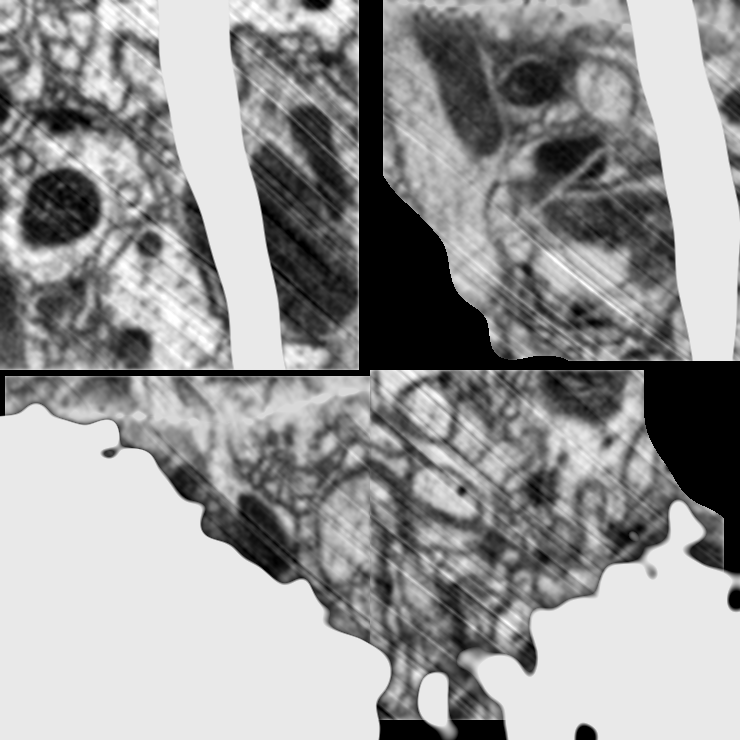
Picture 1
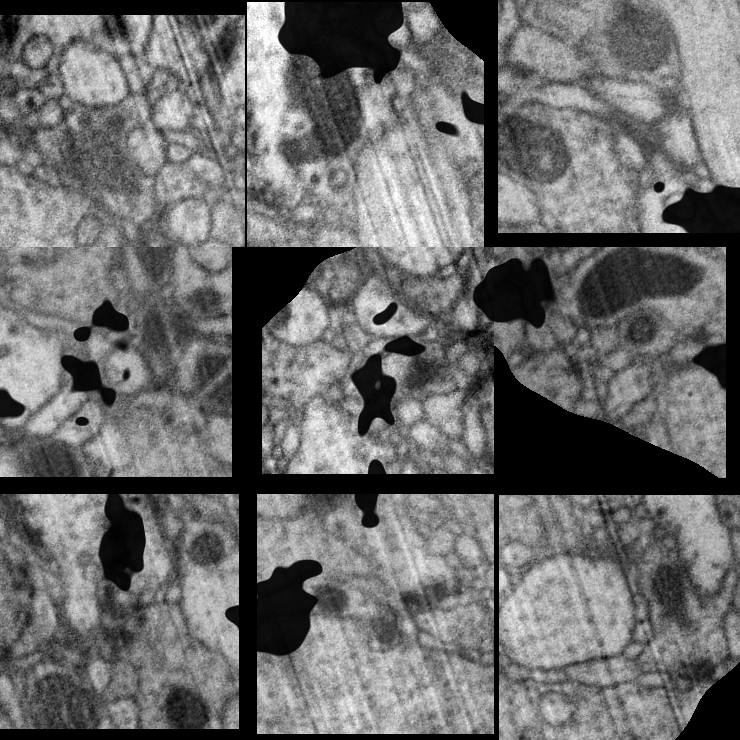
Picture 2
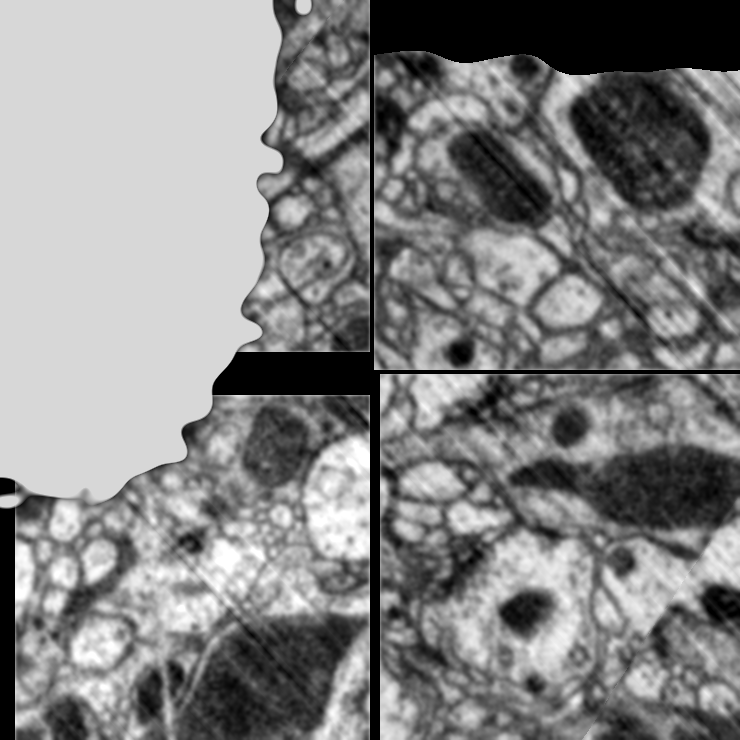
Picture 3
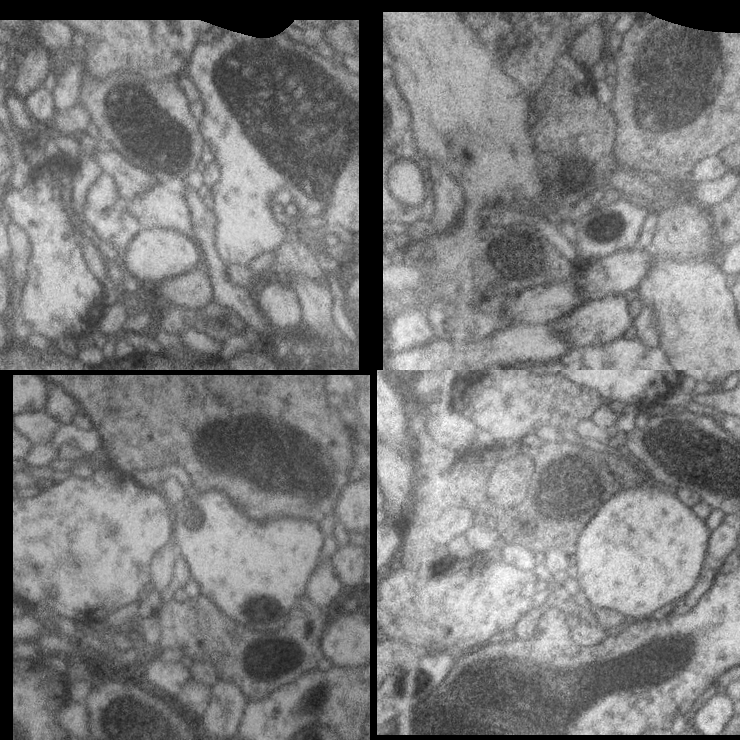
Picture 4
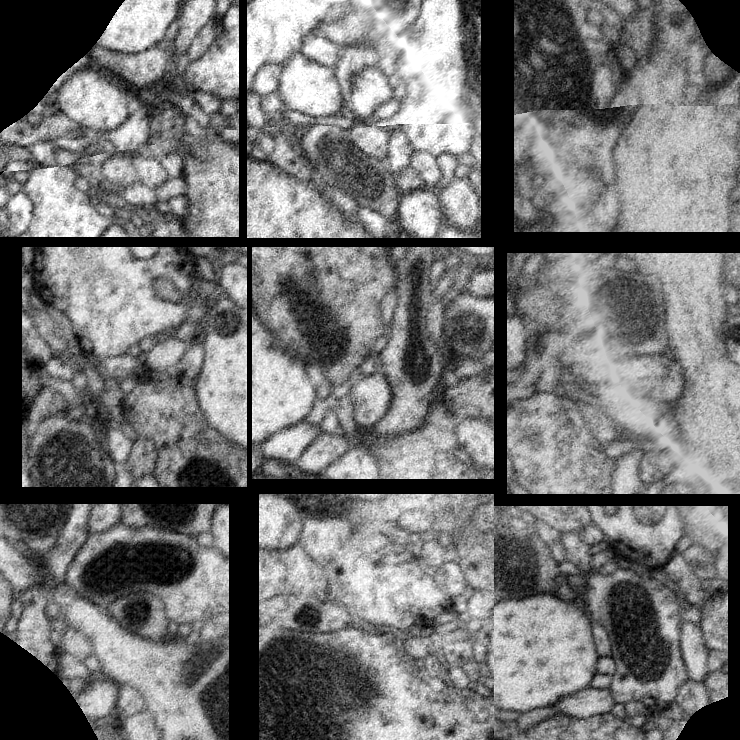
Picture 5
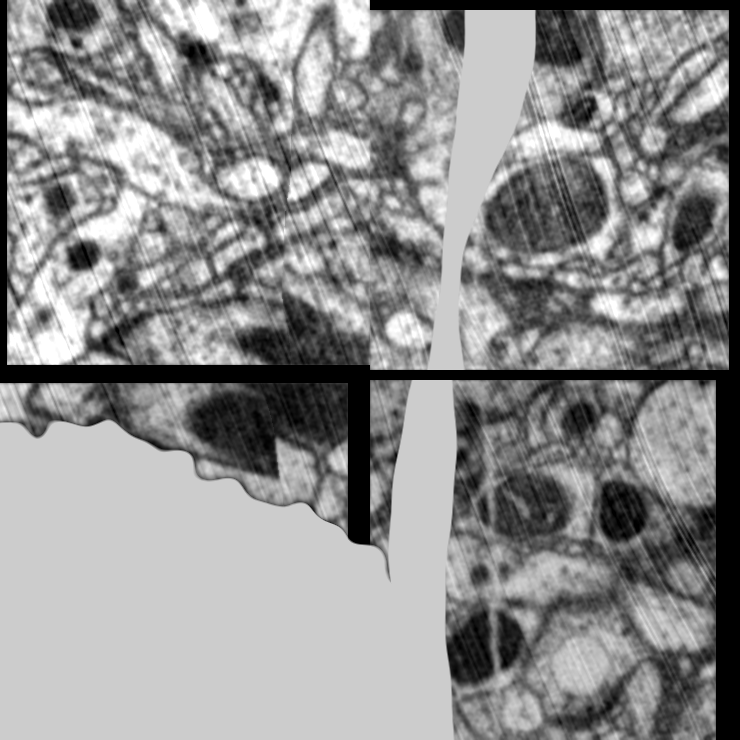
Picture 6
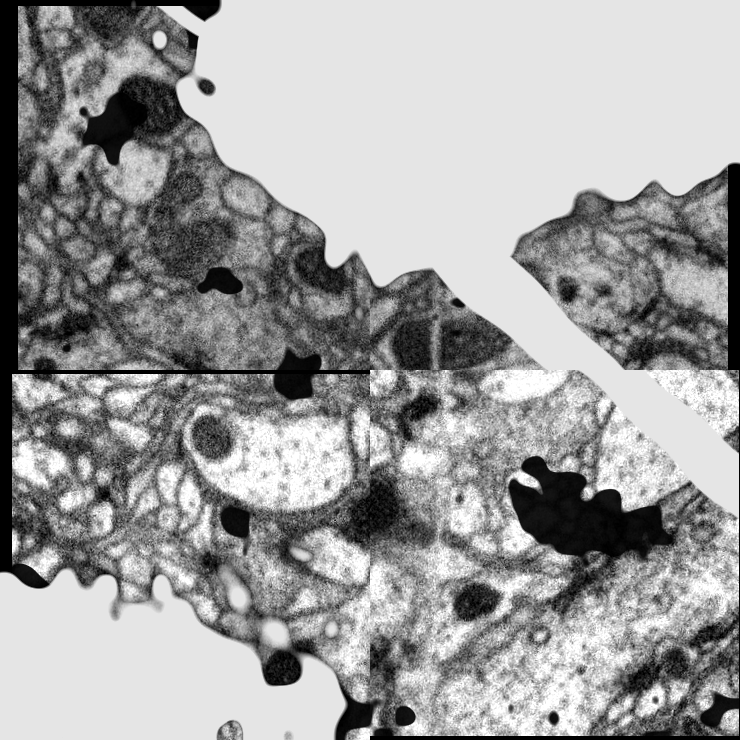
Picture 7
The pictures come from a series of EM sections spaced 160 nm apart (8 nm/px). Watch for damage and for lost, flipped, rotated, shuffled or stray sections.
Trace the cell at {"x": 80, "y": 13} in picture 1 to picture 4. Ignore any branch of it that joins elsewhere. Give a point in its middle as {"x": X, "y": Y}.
{"x": 37, "y": 426}

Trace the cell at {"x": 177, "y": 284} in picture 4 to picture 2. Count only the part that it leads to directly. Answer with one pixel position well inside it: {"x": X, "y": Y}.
{"x": 147, "y": 146}

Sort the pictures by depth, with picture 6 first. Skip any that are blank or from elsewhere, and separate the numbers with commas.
6, 1, 3, 4, 5, 2, 7

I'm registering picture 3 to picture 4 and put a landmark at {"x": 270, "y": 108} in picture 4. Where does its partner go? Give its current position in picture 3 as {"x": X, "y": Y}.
{"x": 618, "y": 141}

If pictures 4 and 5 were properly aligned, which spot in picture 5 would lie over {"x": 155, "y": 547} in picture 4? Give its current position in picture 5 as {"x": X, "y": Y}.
{"x": 183, "y": 328}

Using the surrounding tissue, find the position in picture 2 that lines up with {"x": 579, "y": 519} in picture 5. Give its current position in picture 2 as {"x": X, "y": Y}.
{"x": 610, "y": 221}

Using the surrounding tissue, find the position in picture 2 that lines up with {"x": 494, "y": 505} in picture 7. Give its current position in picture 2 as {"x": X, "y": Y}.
{"x": 416, "y": 550}

